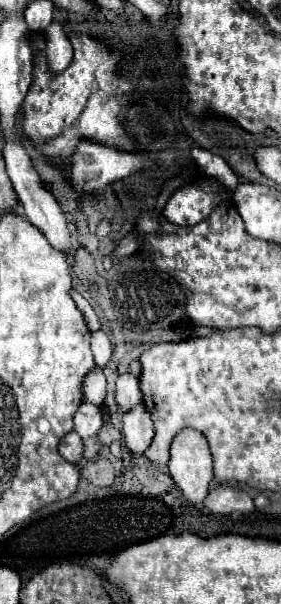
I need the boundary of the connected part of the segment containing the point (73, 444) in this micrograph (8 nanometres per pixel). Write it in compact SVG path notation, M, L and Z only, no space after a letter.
M69 432L59 444L59 452L67 462L77 464L83 458L83 440L81 440L81 436L75 434L75 432Z

